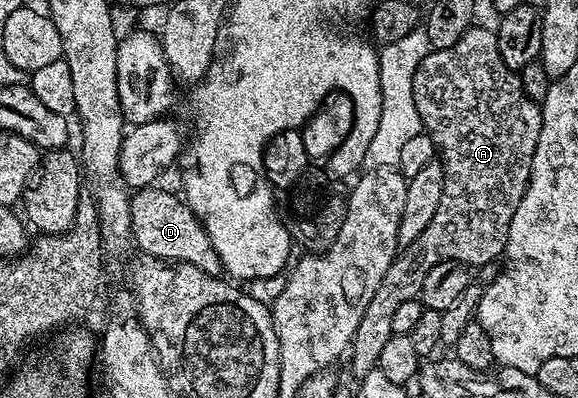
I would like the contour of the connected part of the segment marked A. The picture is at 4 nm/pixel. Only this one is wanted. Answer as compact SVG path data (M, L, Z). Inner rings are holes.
M471 28L465 32L463 39L459 39L459 43L429 52L415 71L413 94L424 132L433 138L433 144L439 150L439 160L445 172L443 199L439 199L439 211L435 211L435 219L427 223L427 231L404 246L391 267L387 267L387 275L383 275L383 283L379 283L379 291L371 295L371 303L367 303L367 311L363 311L359 327L355 327L347 362L357 379L377 368L379 354L383 352L387 339L394 335L391 319L395 310L403 303L420 298L423 279L427 279L427 271L431 271L431 267L444 261L459 261L463 265L476 267L504 254L511 219L515 215L515 207L519 207L527 191L535 147L539 143L540 104L525 94L520 76L509 69L507 63L503 63L497 34L492 28Z

